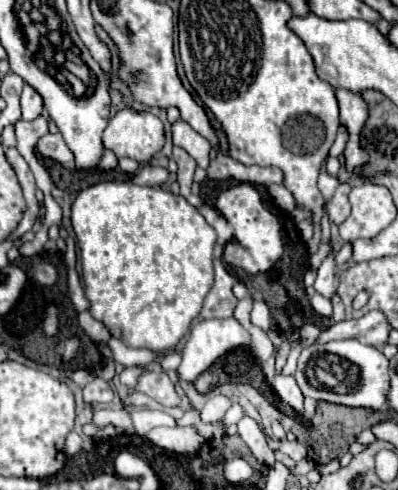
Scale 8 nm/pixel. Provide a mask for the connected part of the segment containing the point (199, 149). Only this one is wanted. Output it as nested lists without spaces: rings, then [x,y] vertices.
[[[178,120],[172,124],[172,138],[174,138],[174,146],[184,148],[196,160],[198,166],[202,168],[208,166],[210,162],[208,154],[212,148],[210,142],[204,136],[200,136],[196,130],[192,130],[184,120]]]

